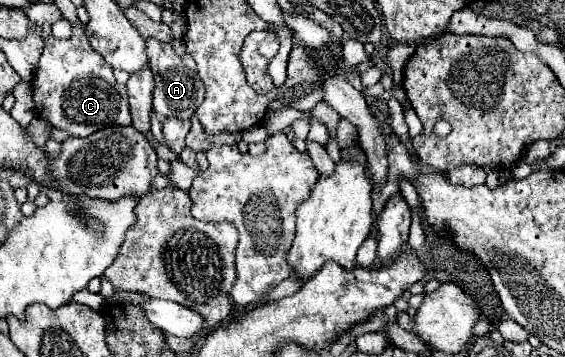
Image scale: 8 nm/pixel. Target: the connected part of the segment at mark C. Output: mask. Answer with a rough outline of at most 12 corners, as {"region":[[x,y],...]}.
{"region":[[72,22],[46,40],[34,106],[86,138],[130,126],[126,86]]}

